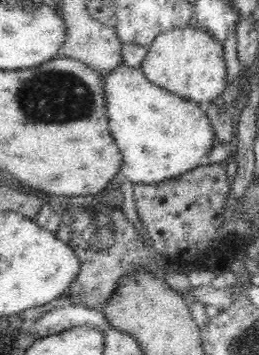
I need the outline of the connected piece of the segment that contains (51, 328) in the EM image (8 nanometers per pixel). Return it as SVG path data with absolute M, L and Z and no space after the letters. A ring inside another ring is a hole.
M69 302L60 308L47 311L29 325L30 331L28 332L34 334L36 339L78 327L78 325L101 329L104 332L111 328L101 308L88 308Z

